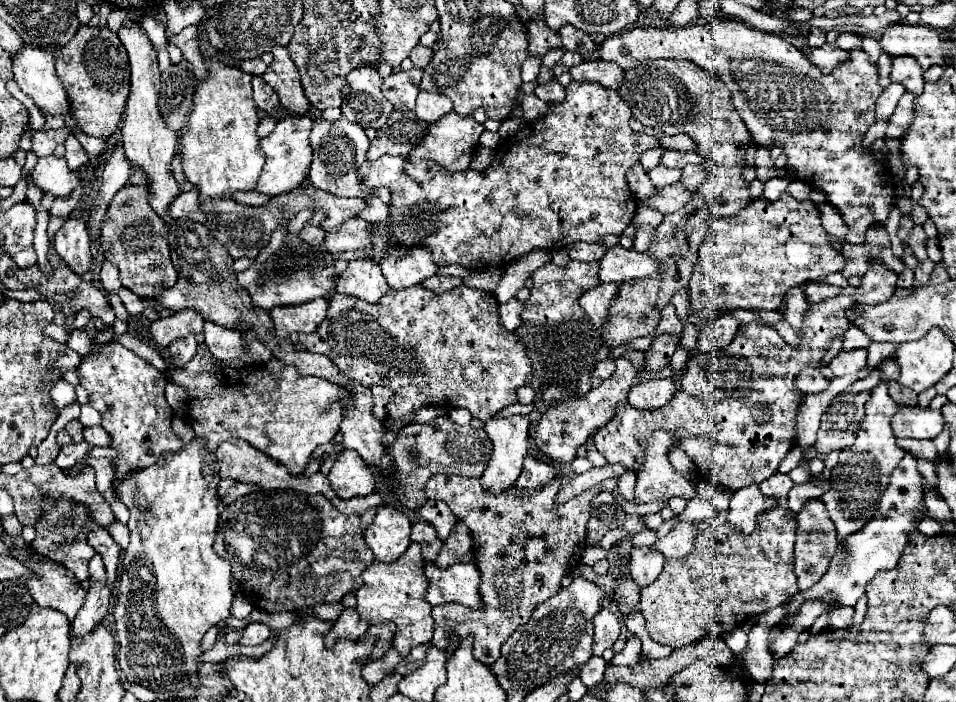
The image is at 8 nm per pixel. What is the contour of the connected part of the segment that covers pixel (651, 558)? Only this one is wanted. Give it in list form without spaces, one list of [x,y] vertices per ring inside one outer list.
[[[644,546],[632,550],[632,560],[628,568],[636,584],[644,588],[652,584],[652,580],[656,580],[656,576],[662,572],[662,566],[664,566],[664,556],[654,546]]]

